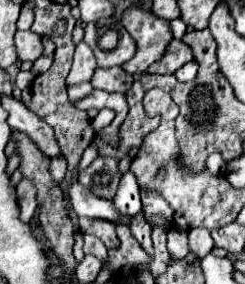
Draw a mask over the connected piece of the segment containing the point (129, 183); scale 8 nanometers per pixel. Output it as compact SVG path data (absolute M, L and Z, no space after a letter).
M130 170L122 176L118 192L116 192L116 198L112 202L124 214L132 214L134 216L134 214L138 214L142 210L140 188L138 188L138 182L136 182L136 178L134 178L134 174Z

